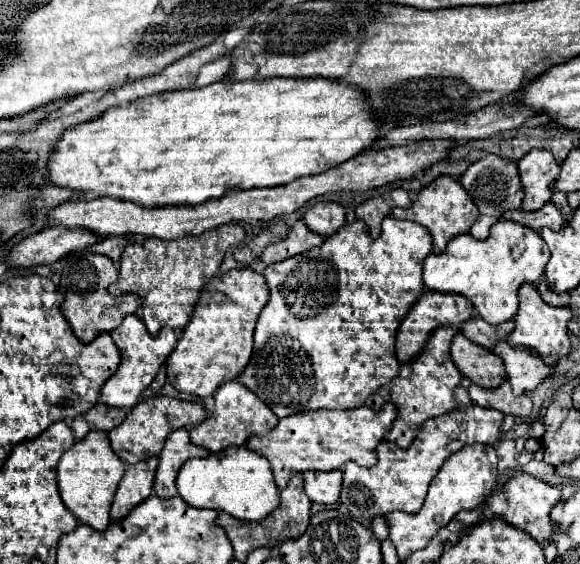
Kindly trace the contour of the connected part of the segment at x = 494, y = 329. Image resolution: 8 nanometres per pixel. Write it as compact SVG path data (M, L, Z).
M474 315L470 321L466 321L462 325L462 333L470 341L474 341L474 343L486 347L486 349L492 349L500 339L506 339L506 335L512 331L512 327L514 327L514 321L506 321L506 323L500 323L500 325L490 325L480 315Z

